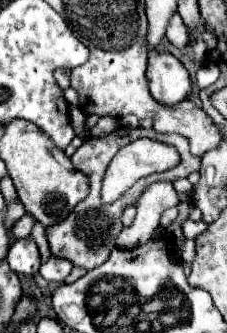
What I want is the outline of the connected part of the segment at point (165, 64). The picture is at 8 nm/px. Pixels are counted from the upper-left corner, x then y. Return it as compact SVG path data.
M151 52L147 80L151 96L165 104L175 106L191 94L191 80L185 66L169 52Z

